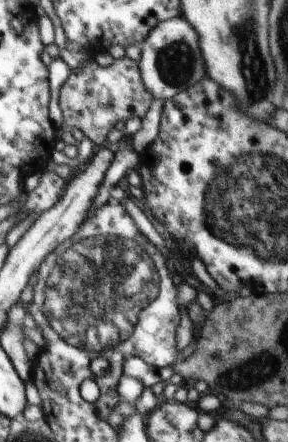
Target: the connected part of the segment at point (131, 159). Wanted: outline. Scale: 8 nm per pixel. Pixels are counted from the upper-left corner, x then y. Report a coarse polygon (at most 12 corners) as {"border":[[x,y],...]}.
{"border":[[127,136],[120,142],[90,216],[105,205],[109,191],[130,170],[137,169],[138,152],[127,147]]}

